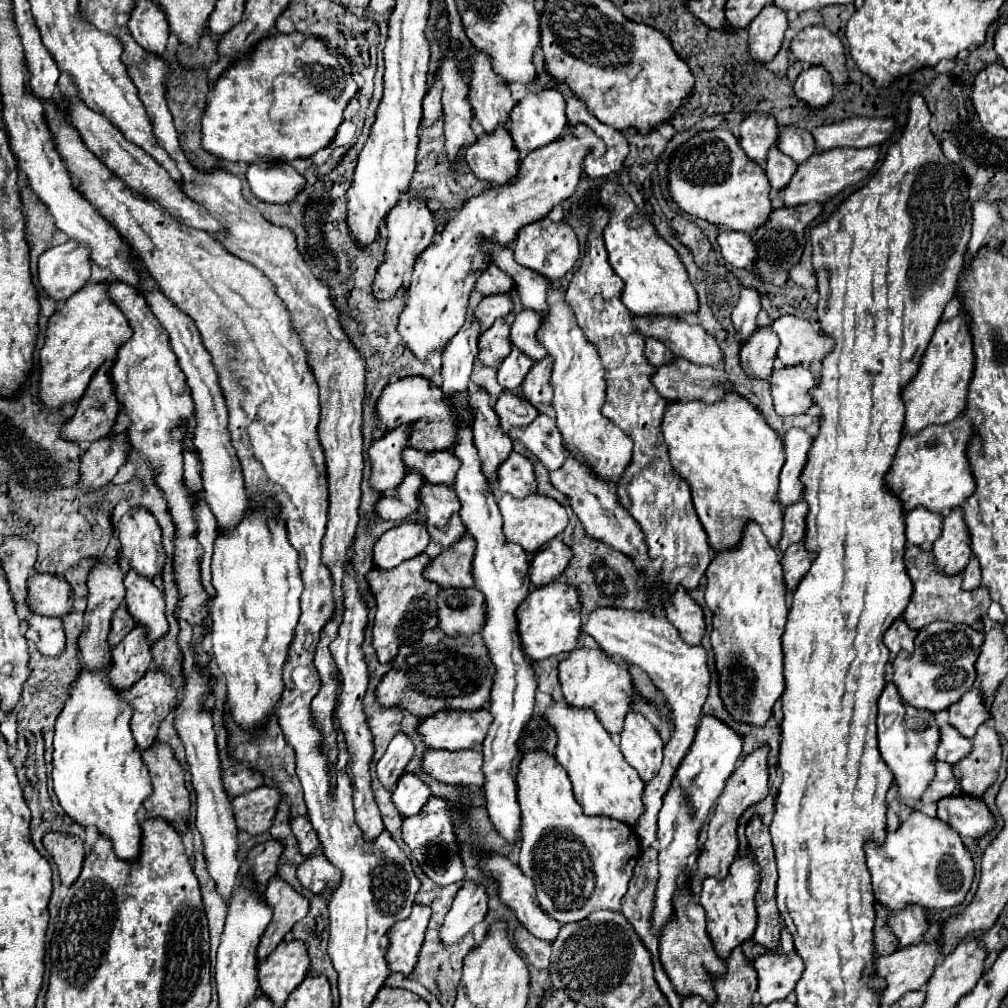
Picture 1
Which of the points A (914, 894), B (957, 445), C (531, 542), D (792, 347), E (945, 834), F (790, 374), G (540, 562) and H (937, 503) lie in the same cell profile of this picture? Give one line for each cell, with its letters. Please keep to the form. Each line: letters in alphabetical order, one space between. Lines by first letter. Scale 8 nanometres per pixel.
A E
B H
C
D
F
G

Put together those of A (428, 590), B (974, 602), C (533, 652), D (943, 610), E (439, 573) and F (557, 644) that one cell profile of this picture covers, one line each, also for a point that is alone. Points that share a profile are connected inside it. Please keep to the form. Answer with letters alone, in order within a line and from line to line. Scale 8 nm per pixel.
A
B D
C F
E

